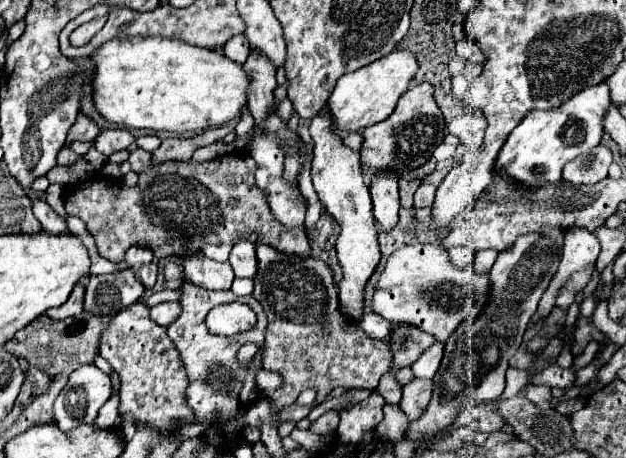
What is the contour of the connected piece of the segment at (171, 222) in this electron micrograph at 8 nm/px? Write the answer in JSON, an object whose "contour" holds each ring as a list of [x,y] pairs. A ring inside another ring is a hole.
{"contour":[[[132,150],[130,152],[130,166],[132,170],[144,170],[140,174],[136,188],[124,188],[116,180],[108,178],[92,178],[74,188],[72,194],[66,196],[66,212],[70,216],[78,216],[90,230],[90,234],[96,238],[100,256],[120,262],[130,246],[144,246],[154,252],[156,258],[166,258],[170,254],[188,252],[194,254],[204,244],[234,244],[240,240],[242,234],[258,232],[262,244],[270,244],[286,254],[298,254],[308,256],[310,244],[304,228],[282,228],[270,216],[270,206],[266,204],[266,196],[258,192],[258,186],[254,184],[254,170],[256,164],[250,154],[224,154],[214,160],[202,162],[202,164],[190,164],[190,162],[164,162],[160,166],[152,166],[150,152],[146,150]]]}

